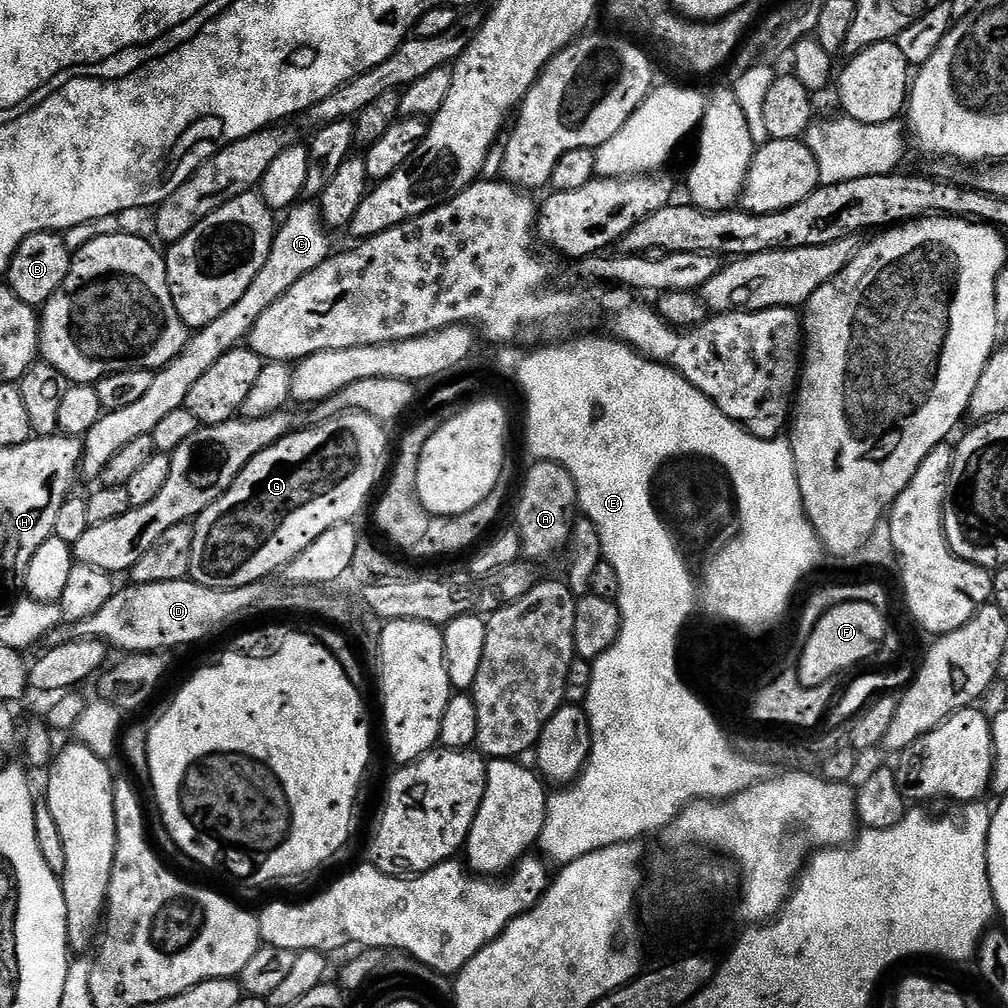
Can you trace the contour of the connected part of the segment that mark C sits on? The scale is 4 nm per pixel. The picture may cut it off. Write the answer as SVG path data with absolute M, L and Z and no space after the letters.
M297 202L287 209L283 219L279 221L276 237L270 246L270 254L266 262L262 262L262 270L258 270L254 282L246 286L246 294L242 294L242 298L238 298L238 302L234 302L234 306L230 306L226 314L214 318L210 326L193 331L189 335L188 344L183 352L153 375L150 390L146 390L146 394L139 402L134 402L123 410L104 412L99 422L88 431L87 436L83 437L83 475L85 472L92 478L100 477L106 462L110 462L110 458L114 458L114 454L118 454L118 450L122 450L126 442L151 434L154 426L162 422L162 418L174 414L174 410L183 408L186 394L190 394L194 382L198 382L198 378L210 366L214 366L214 362L218 362L222 354L241 347L247 341L248 331L252 329L254 322L258 322L258 318L262 318L262 313L270 306L274 306L274 302L278 302L278 298L282 298L282 294L286 294L286 290L290 290L290 286L294 286L298 278L306 278L310 270L322 266L322 262L328 260L333 248L328 241L330 232L324 226L319 203Z

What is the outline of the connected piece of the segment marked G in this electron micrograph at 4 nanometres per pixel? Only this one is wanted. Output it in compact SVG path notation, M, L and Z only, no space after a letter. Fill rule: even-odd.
M343 412L334 418L322 420L313 423L313 425L313 428L301 427L299 430L290 433L286 438L279 440L274 446L262 449L240 471L234 483L201 516L196 517L192 530L192 549L190 550L190 564L188 566L188 576L191 580L211 588L237 588L247 584L259 584L267 581L269 579L267 576L271 572L279 573L291 560L298 558L298 554L302 554L302 550L306 550L306 546L310 546L310 542L314 542L314 538L326 534L326 530L330 530L339 524L355 521L354 518L363 510L368 495L372 491L374 491L373 493L377 491L378 485L385 475L386 465L390 460L390 452L388 456L388 436L384 433L385 425L381 421L370 418L364 412Z

